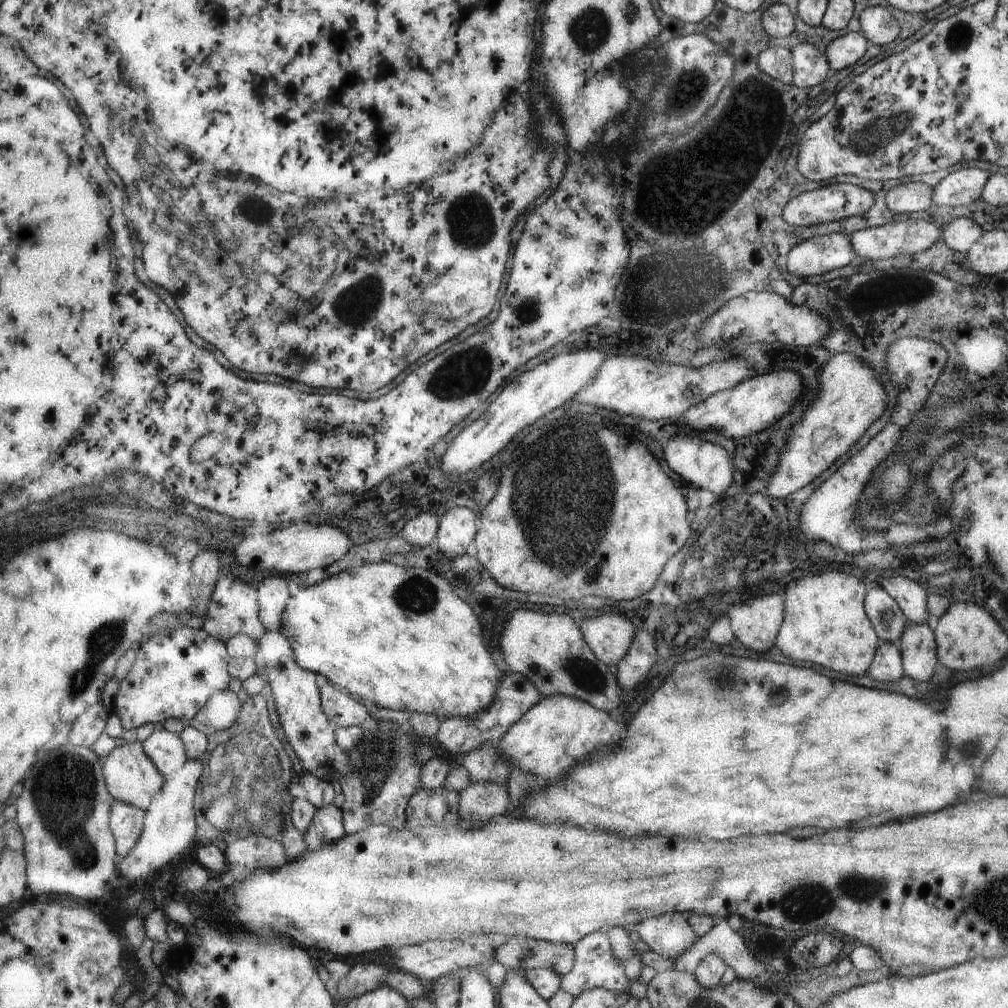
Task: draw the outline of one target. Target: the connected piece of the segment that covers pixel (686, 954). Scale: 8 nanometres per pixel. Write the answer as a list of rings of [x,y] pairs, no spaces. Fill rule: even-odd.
[[[718,919],[717,922],[698,939],[695,939],[675,960],[675,970],[689,971],[690,973],[695,970],[699,961],[706,956],[706,954],[715,953],[719,955],[726,966],[732,968],[738,977],[744,981],[749,981],[751,984],[761,988],[760,985],[767,985],[770,980],[770,972],[766,966],[761,962],[755,960],[755,957],[750,953],[750,950],[745,946],[745,943],[737,935],[736,932],[731,930],[726,923],[726,919]]]

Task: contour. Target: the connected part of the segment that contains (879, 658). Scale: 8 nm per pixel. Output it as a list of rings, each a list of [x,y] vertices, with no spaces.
[[[882,642],[876,646],[875,656],[865,674],[879,682],[895,682],[904,674],[900,650],[893,643]]]

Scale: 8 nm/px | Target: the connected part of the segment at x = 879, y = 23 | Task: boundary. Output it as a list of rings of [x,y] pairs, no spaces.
[[[868,6],[861,11],[858,21],[862,35],[868,42],[877,46],[895,40],[895,36],[899,34],[899,24],[886,7]]]

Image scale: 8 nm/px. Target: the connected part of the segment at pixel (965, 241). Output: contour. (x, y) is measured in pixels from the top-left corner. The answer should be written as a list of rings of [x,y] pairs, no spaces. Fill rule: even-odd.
[[[971,218],[950,220],[940,229],[939,240],[943,241],[952,251],[966,254],[969,247],[981,236],[982,228]]]

